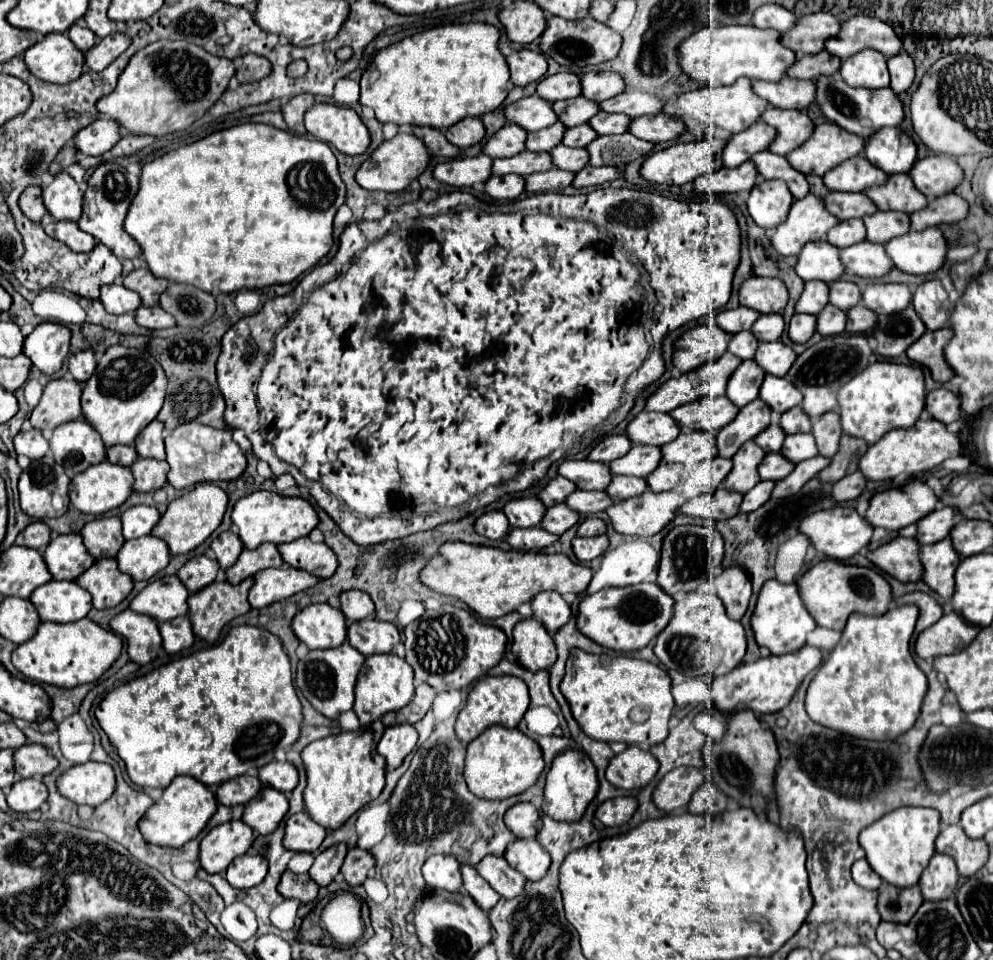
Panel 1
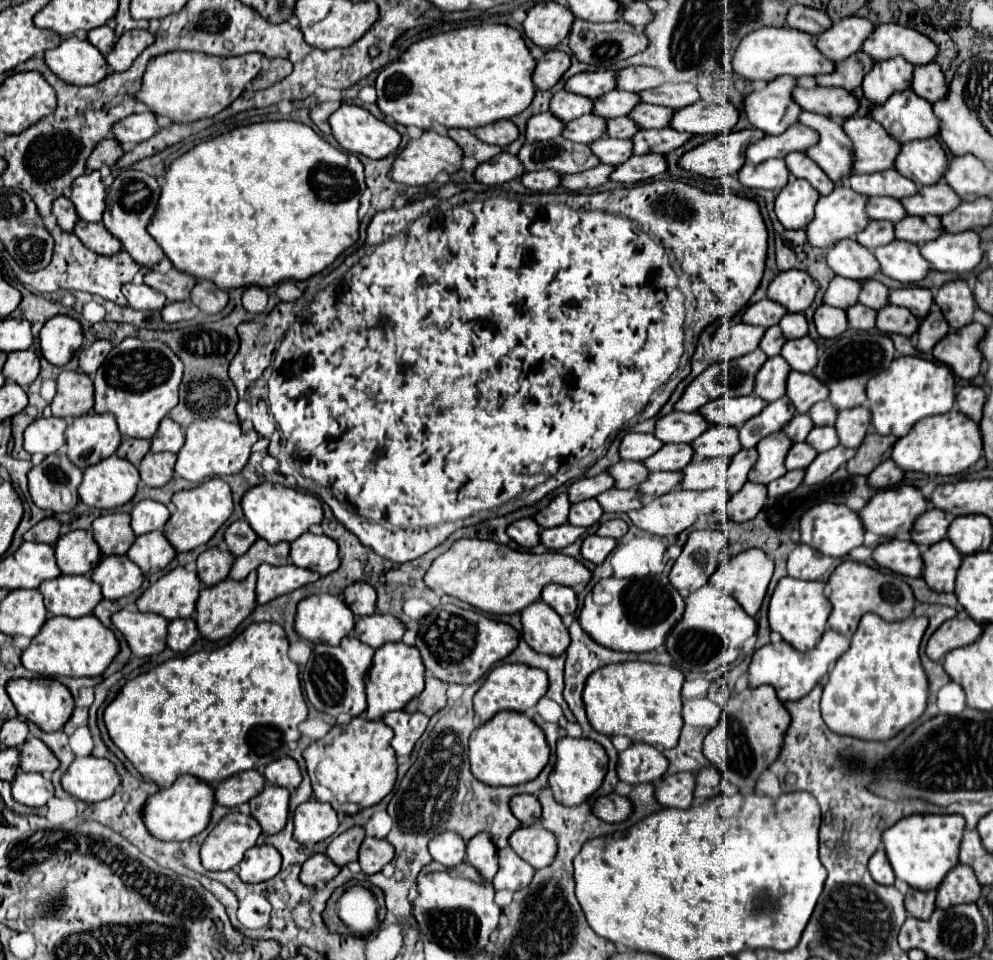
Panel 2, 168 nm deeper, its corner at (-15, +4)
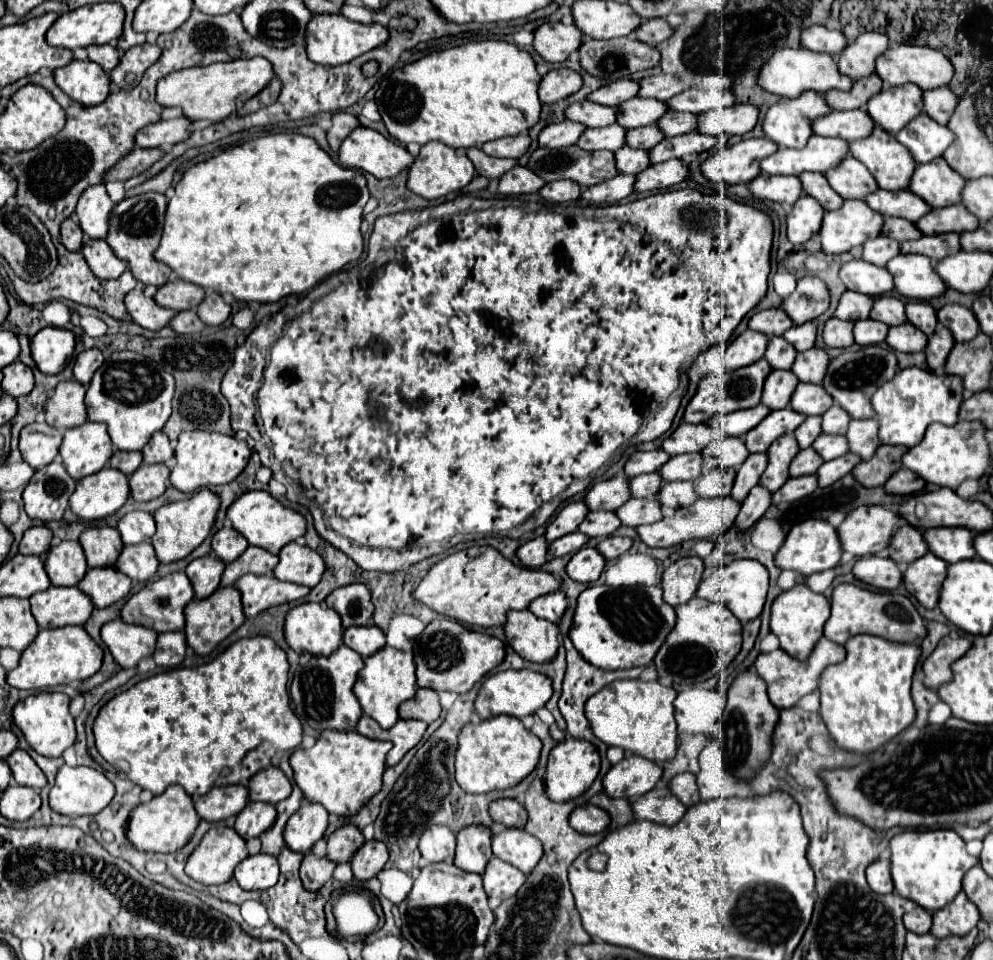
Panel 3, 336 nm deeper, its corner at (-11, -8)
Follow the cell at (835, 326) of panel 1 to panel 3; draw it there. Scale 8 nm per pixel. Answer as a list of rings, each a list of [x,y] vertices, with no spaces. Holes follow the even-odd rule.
[[[856,320],[854,322],[854,340],[856,344],[864,346],[864,344],[880,344],[886,340],[888,334],[888,326],[878,322],[878,320]]]

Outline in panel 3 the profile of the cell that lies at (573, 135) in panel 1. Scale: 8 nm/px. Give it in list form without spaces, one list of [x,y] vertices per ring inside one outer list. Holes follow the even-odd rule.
[[[644,126],[644,128],[636,128],[636,130],[628,130],[626,136],[626,146],[630,148],[640,148],[640,150],[650,150],[654,144],[658,144],[662,140],[662,132],[658,128],[652,126]]]

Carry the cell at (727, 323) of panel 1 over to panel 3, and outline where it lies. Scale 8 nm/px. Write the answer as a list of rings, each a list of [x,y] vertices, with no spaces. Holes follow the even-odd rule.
[[[770,308],[770,310],[756,312],[748,322],[750,330],[762,332],[766,336],[782,336],[790,326],[792,326],[792,320],[780,308]]]

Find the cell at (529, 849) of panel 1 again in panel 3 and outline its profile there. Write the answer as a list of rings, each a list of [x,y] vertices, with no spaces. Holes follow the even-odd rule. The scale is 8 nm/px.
[[[506,828],[494,834],[492,852],[500,860],[514,864],[524,874],[532,872],[532,868],[536,868],[540,856],[544,854],[540,848],[540,840],[536,840],[532,834],[518,828]]]

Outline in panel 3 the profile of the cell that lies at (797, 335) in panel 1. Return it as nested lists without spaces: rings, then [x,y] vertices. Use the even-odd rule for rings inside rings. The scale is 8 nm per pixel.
[[[830,318],[824,324],[822,330],[822,340],[826,346],[830,348],[848,348],[854,344],[854,336],[852,336],[852,326],[854,322],[844,322],[838,318]]]

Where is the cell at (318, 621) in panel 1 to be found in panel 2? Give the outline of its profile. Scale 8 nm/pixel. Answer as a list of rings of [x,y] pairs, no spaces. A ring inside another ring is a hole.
[[[314,594],[298,602],[294,628],[304,640],[340,644],[354,628],[354,614],[338,596]]]

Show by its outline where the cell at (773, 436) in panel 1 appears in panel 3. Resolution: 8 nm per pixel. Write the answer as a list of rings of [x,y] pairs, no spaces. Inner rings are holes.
[[[808,416],[808,418],[796,428],[794,436],[796,436],[800,448],[808,448],[808,446],[820,436],[820,432],[822,432],[820,424],[822,424],[822,418],[820,418],[820,416]]]

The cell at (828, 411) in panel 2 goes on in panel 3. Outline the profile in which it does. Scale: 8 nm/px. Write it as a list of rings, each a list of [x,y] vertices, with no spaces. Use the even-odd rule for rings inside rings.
[[[834,404],[822,416],[822,432],[824,434],[846,434],[848,422],[850,422],[848,412],[844,412],[838,404]]]

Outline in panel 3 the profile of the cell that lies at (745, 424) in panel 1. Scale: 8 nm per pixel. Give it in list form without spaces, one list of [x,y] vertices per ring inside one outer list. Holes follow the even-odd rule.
[[[792,408],[772,410],[756,428],[752,428],[744,436],[744,444],[746,444],[748,452],[766,452],[768,446],[776,438],[780,438],[788,432],[794,432],[804,420],[806,420],[806,416],[794,412]]]

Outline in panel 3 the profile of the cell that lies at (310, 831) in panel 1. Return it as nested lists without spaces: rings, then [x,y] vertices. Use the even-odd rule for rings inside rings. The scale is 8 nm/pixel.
[[[302,804],[286,822],[284,840],[294,852],[308,852],[314,842],[324,838],[328,812],[322,804]]]

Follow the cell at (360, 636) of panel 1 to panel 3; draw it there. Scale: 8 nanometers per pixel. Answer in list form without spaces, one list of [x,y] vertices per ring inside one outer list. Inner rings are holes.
[[[352,626],[344,632],[344,644],[368,658],[386,646],[386,634],[378,626]]]

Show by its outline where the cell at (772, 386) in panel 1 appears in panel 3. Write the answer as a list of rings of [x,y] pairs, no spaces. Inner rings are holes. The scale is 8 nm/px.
[[[800,382],[790,398],[790,408],[804,416],[820,416],[832,404],[834,404],[832,396],[828,396],[828,392],[824,392],[824,388],[818,384],[802,384]]]

